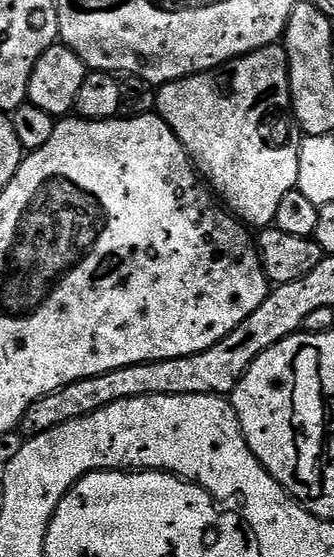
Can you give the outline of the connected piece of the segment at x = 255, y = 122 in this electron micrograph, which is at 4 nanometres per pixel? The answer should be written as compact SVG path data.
M283 45L267 46L243 54L219 66L217 70L166 82L155 91L155 95L155 113L160 115L161 120L172 129L174 136L178 136L185 150L198 163L199 173L210 183L219 201L245 226L271 227L286 192L296 189L298 184L298 152L302 137L302 131L296 124L296 115L292 112L288 53Z

